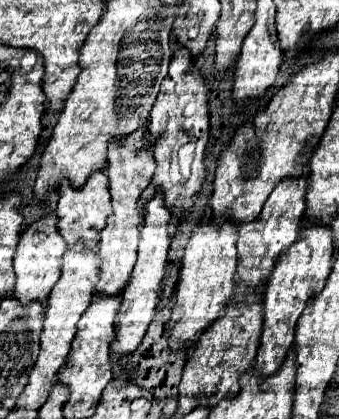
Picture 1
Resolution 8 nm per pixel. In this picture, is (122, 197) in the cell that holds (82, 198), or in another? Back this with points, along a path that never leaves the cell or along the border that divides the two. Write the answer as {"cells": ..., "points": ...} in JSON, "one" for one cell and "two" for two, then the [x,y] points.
{"cells":"two","points":[[98,246],[100,234],[107,226],[107,219],[112,215],[112,199],[105,171]]}

